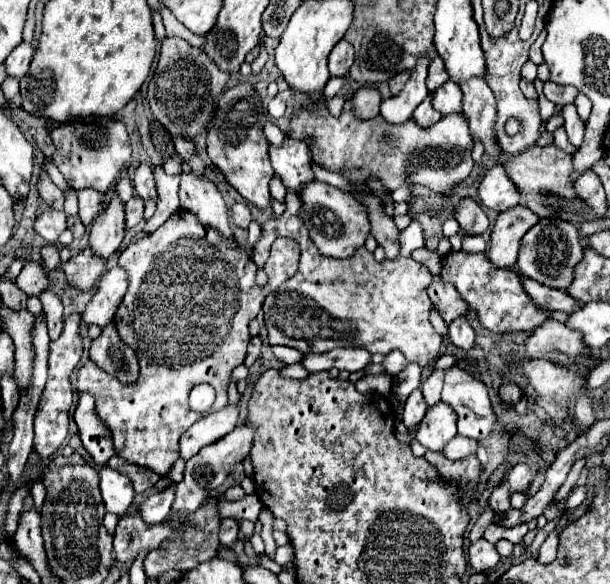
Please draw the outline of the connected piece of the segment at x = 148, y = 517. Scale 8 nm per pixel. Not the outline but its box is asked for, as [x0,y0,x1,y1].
[139,484,175,526]

